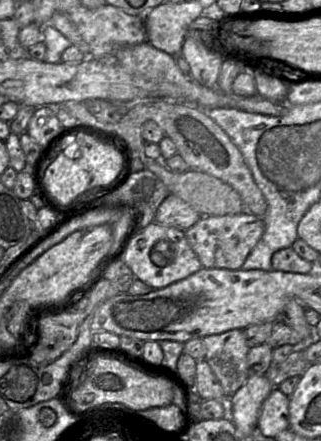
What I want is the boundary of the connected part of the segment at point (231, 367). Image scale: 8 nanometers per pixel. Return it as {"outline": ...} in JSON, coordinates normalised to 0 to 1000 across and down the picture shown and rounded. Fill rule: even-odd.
{"outline":[[[723,746],[632,764],[639,816],[682,862],[698,900],[717,902],[773,859],[769,782],[760,746]]]}

